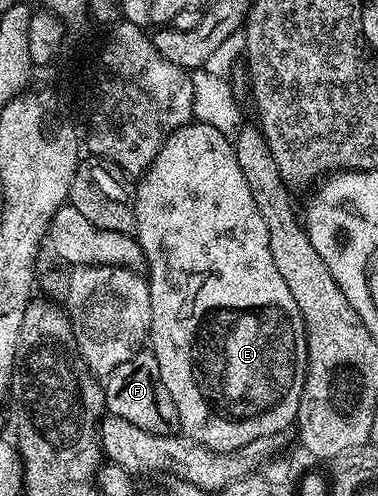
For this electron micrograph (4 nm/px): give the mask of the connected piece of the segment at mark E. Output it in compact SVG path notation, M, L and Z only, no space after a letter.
M197 120L186 123L166 139L158 156L154 156L152 167L146 173L139 175L137 182L140 183L135 183L134 186L136 203L134 237L140 244L140 251L144 254L146 267L148 266L146 277L150 288L150 328L148 329L150 349L158 360L158 372L162 376L162 384L166 384L166 392L170 392L174 400L174 408L178 408L182 434L220 454L240 449L260 436L287 431L296 421L304 387L304 372L308 364L304 321L298 312L298 304L294 304L294 296L290 293L290 288L286 288L286 280L282 280L278 268L274 268L274 256L270 256L270 236L266 232L266 224L254 204L254 196L250 192L250 184L246 184L246 176L242 176L242 168L238 168L236 151L229 135Z

